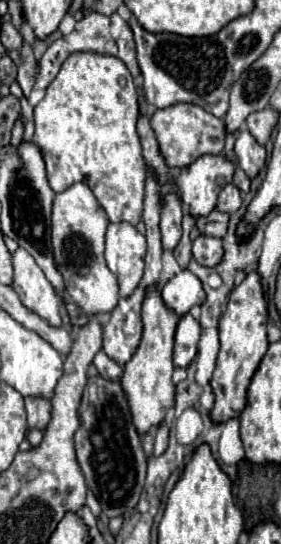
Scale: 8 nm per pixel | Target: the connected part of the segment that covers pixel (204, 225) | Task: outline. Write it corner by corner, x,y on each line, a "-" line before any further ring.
212,210
208,216
200,216
196,220
196,228
206,234
206,236
216,236
216,238
222,238
226,234
226,228
228,228
228,222
230,222
230,216
226,212
218,212
218,210

